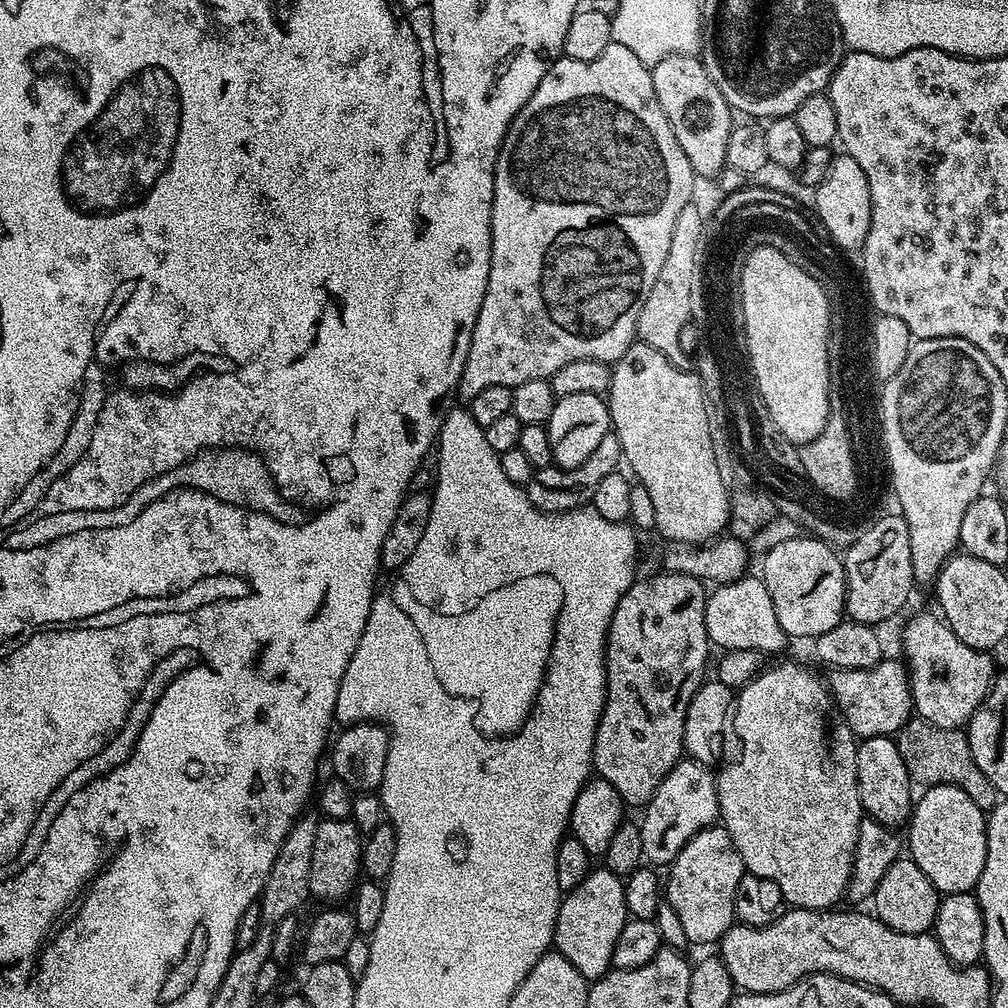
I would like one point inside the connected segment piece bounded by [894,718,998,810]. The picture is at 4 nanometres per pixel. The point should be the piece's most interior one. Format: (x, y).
(933, 755)

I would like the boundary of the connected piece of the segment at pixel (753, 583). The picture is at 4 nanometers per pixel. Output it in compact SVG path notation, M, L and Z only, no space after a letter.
M749 574L729 584L713 587L707 593L706 630L709 641L720 650L754 650L771 654L780 652L786 643L782 626L778 626L778 614L774 614L774 602L770 602L770 590L766 590L759 575Z

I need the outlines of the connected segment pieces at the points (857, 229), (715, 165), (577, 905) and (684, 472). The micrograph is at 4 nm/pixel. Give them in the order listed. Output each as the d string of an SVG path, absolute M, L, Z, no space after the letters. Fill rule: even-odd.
M836 154L832 157L830 170L826 170L826 178L814 190L816 196L816 212L828 231L827 239L837 249L863 249L866 234L872 221L872 203L870 202L870 182L866 182L866 173L862 166L854 162L847 154Z
M674 54L662 62L651 65L654 94L662 102L662 110L682 146L682 154L690 158L690 166L696 176L716 176L726 165L727 142L734 127L733 109L729 108L726 98L714 86L710 74L706 74L703 59L696 54Z
M596 866L589 871L586 878L582 878L582 882L578 882L578 886L574 886L574 890L563 893L552 943L555 951L561 952L566 958L566 962L570 962L570 966L574 966L574 970L578 970L578 974L582 974L585 980L589 982L598 980L613 967L614 948L618 943L618 936L622 932L622 928L626 926L629 919L624 880L608 868Z
M634 342L626 350L626 354L622 354L622 358L618 358L612 365L612 381L606 393L608 401L608 412L612 415L612 432L620 440L620 451L626 464L632 467L631 475L642 486L646 486L646 490L650 494L650 499L654 502L654 518L656 519L655 531L661 532L665 536L665 541L674 544L694 544L697 546L707 545L709 542L715 541L727 529L728 526L728 494L729 485L726 483L726 476L720 473L721 461L714 452L712 444L712 434L710 426L707 424L706 402L703 396L703 386L697 373L688 368L679 368L676 364L670 363L665 356L658 350L654 350L654 346Z

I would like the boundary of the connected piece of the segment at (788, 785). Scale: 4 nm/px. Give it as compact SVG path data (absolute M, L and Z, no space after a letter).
M784 660L781 664L769 663L764 671L758 673L749 684L739 689L734 696L734 707L730 713L731 731L736 731L736 740L740 743L740 753L736 760L715 773L716 793L720 807L719 819L722 827L728 831L738 854L742 858L745 869L753 876L770 878L778 882L778 890L782 890L785 901L792 908L819 908L831 909L841 899L845 899L848 890L848 880L852 876L852 864L856 860L856 843L860 837L860 822L865 819L866 813L860 795L858 794L858 762L856 761L856 745L858 737L850 730L844 721L840 709L836 707L836 700L828 690L827 683L820 680L804 664L795 664L792 660Z

